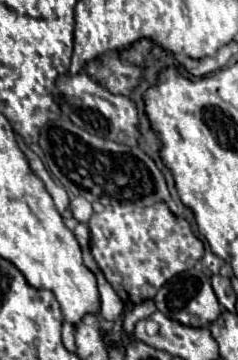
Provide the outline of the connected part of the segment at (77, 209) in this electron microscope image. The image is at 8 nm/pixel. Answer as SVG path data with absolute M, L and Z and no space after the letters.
M75 197L75 199L71 199L69 205L71 205L73 217L75 217L77 221L81 221L81 223L87 223L87 221L89 221L93 209L91 209L91 203L87 203L87 199L83 199L83 197Z

